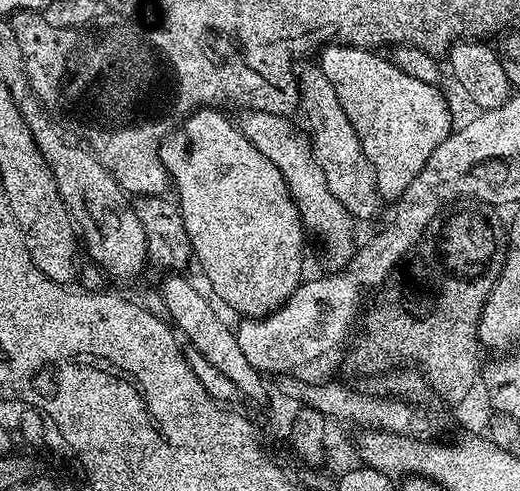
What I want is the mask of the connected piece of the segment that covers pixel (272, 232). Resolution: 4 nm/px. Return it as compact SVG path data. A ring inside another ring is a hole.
M213 106L198 108L185 120L182 120L170 132L169 137L161 142L161 161L169 172L169 179L175 192L177 188L178 197L176 196L176 199L179 201L181 221L185 223L185 229L189 235L189 247L195 260L201 263L202 274L209 279L209 284L213 287L214 293L212 292L212 295L218 301L221 299L227 307L234 308L239 314L238 317L260 318L269 316L276 308L282 308L287 302L287 298L291 298L293 291L303 283L303 275L301 276L301 251L305 248L307 232L302 225L301 215L295 206L293 197L289 194L289 187L285 185L285 179L279 170L279 166L275 166L275 162L271 162L271 158L259 154L257 147L242 134L240 127L234 121L232 124L223 113L217 111L221 110Z

